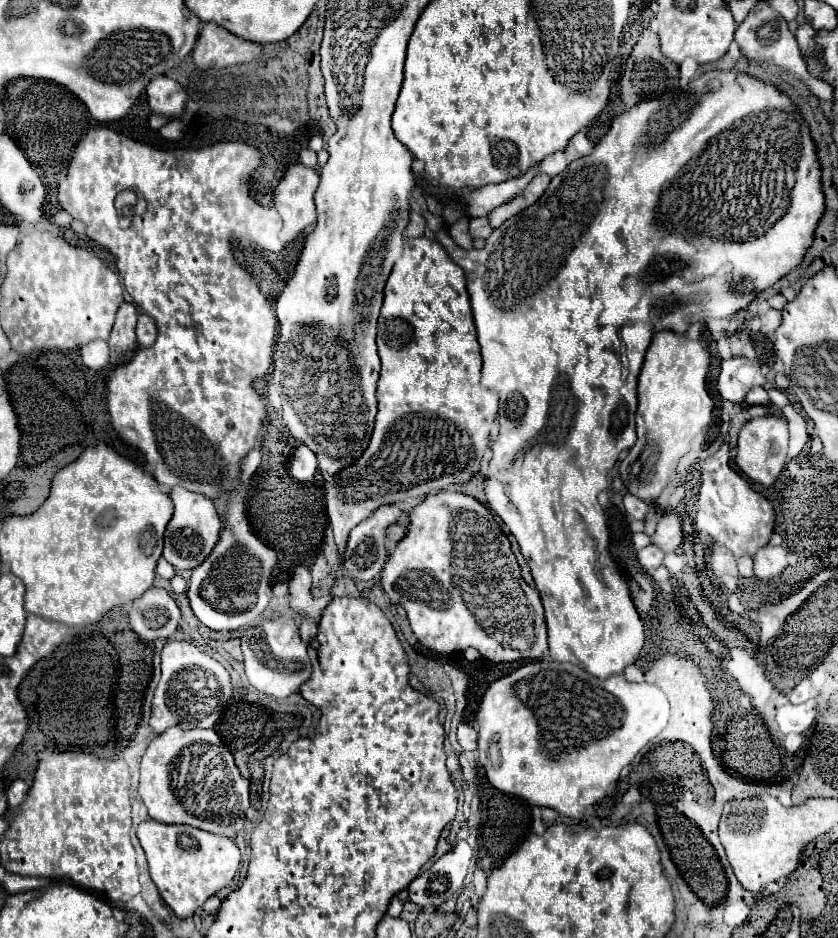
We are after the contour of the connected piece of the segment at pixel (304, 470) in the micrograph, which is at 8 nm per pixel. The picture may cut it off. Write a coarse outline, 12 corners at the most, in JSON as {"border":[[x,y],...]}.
{"border":[[307,446],[293,452],[291,474],[311,480],[317,472],[317,458]]}

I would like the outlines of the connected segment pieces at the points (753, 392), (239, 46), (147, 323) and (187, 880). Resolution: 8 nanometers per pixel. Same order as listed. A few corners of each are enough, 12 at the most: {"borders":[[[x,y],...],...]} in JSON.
{"borders":[[[755,386],[749,390],[745,402],[769,404],[765,388]],[[207,22],[193,48],[199,68],[255,60],[261,44]],[[142,314],[136,325],[138,344],[149,347],[157,338],[155,320]],[[141,822],[161,898],[179,918],[231,886],[239,848],[193,826]]]}

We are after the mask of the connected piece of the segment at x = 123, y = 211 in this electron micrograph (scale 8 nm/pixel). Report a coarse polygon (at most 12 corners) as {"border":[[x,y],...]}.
{"border":[[121,192],[115,198],[119,216],[129,216],[137,204],[133,192]]}

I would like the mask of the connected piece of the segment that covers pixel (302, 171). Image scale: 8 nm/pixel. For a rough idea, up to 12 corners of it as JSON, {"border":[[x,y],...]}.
{"border":[[293,164],[275,190],[281,240],[315,224],[317,172]]}

